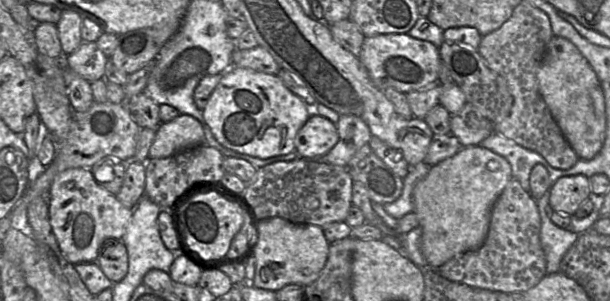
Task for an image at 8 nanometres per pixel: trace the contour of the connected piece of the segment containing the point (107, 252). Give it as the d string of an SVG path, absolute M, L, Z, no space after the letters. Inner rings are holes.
M109 240L101 247L97 264L112 282L121 281L128 272L128 253L121 240Z

